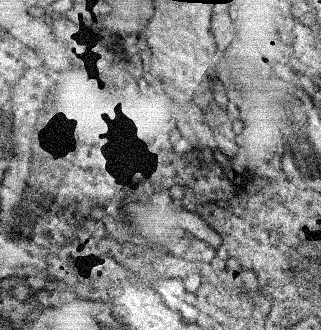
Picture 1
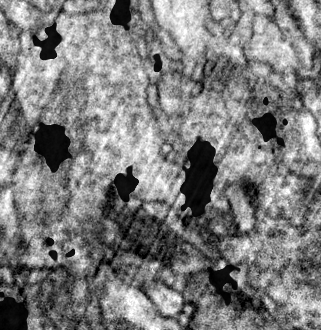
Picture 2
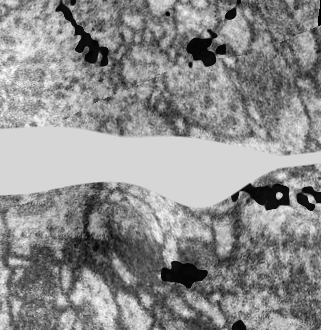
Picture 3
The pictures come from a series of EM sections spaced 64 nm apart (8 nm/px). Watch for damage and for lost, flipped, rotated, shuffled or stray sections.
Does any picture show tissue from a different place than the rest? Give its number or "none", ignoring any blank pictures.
none

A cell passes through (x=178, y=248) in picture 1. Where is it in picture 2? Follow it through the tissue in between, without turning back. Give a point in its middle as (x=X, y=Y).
(x=187, y=266)

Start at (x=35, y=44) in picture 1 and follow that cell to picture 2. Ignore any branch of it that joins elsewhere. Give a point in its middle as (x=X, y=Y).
(x=22, y=14)

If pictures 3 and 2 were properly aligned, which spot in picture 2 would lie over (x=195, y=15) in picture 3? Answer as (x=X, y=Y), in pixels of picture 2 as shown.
(x=223, y=38)

